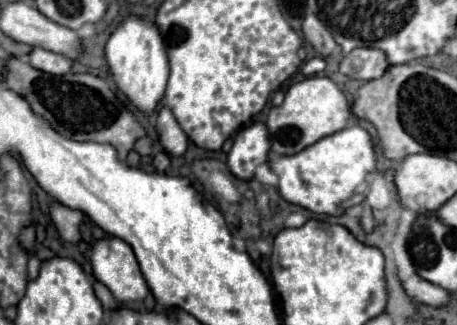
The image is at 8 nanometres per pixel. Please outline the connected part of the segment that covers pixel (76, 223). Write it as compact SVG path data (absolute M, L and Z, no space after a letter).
M56 200L50 202L48 210L50 210L50 218L52 218L54 226L58 228L62 240L78 242L80 240L80 230L78 228L80 228L80 222L84 218L84 212L66 208L64 204L58 204Z

